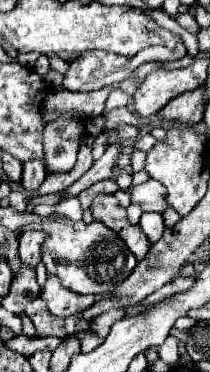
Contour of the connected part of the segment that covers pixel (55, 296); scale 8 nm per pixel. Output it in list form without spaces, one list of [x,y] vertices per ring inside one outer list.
[[[48,275],[48,281],[46,281],[40,297],[44,301],[48,301],[48,309],[52,315],[68,317],[68,315],[76,315],[78,311],[86,311],[86,307],[92,307],[94,303],[98,303],[98,299],[114,297],[114,293],[78,295],[74,291],[66,291],[66,287],[62,287],[62,283],[58,283],[56,275]]]

